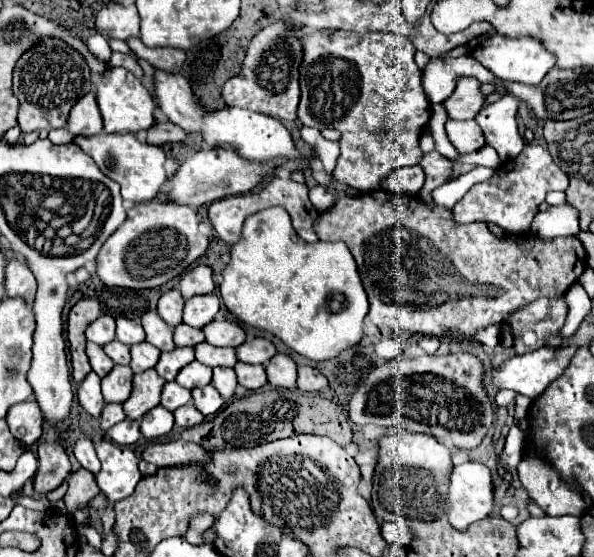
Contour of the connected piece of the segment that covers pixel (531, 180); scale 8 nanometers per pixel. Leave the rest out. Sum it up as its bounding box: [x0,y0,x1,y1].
[452,145,568,233]

